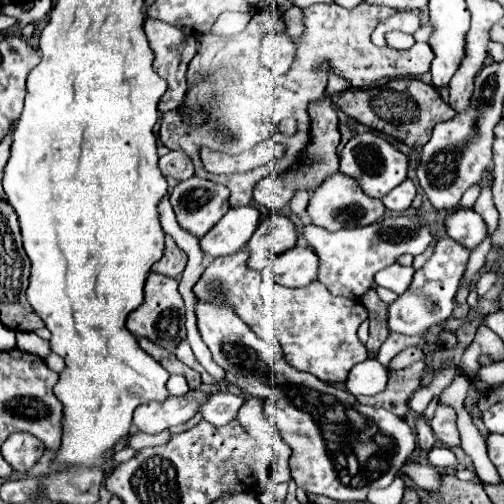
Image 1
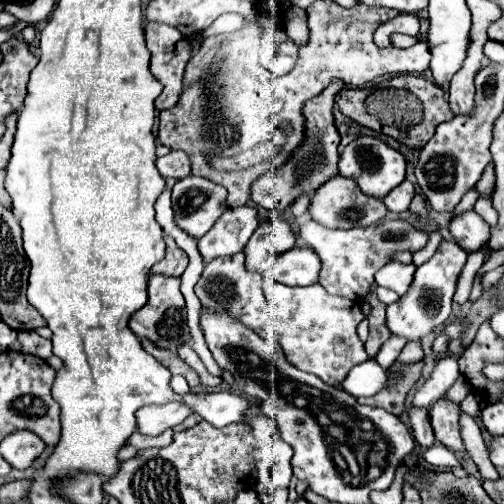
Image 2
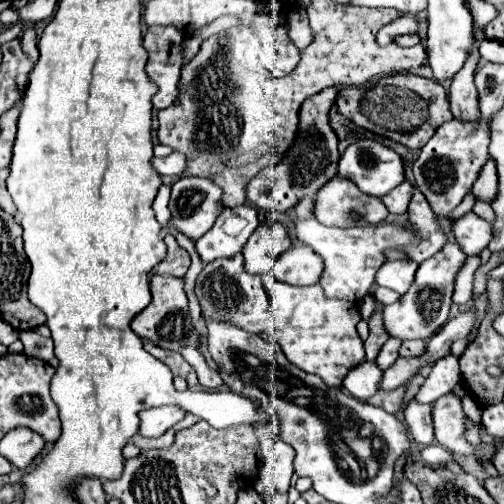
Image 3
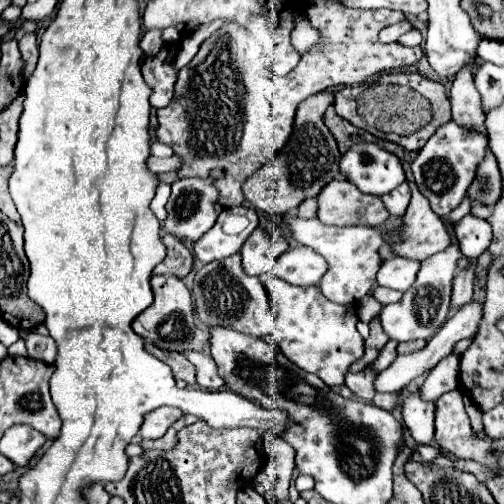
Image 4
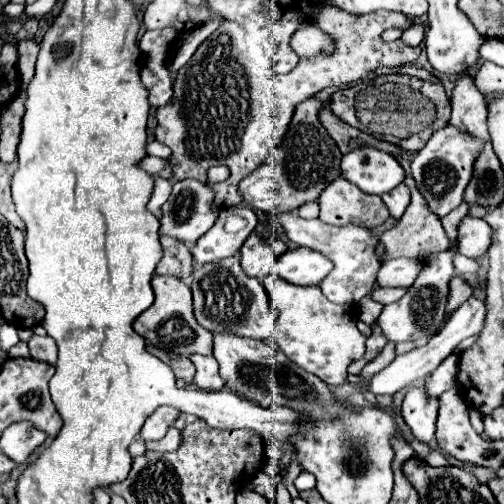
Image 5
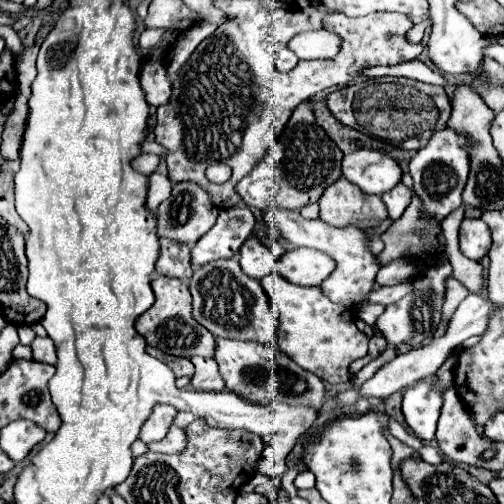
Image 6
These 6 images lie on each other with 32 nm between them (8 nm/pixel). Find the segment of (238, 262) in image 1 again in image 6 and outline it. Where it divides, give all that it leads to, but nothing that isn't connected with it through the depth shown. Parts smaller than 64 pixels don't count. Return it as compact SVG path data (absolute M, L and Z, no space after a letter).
M238 258L216 260L194 270L190 292L192 292L192 316L214 336L256 340L274 346L274 336L278 330L278 312L272 310L272 304L268 304L268 296L262 284L242 272Z

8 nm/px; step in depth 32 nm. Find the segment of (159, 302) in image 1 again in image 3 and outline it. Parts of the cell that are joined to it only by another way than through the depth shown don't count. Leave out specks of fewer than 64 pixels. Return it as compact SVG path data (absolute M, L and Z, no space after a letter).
M152 276L150 278L150 294L152 294L152 302L132 318L130 328L140 338L146 338L146 340L150 340L156 346L166 348L166 350L176 350L178 352L184 346L196 346L196 334L190 326L188 300L186 300L186 294L182 290L182 278Z

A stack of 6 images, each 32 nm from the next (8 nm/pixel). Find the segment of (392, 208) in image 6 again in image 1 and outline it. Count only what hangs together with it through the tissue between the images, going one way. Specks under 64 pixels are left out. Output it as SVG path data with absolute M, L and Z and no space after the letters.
M408 178L404 180L400 186L396 186L392 192L388 192L382 202L388 210L394 210L394 212L404 212L412 206L412 200L416 196L416 184Z

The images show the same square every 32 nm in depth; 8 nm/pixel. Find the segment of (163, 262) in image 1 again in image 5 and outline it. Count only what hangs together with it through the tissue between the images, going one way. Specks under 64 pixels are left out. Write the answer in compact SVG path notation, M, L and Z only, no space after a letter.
M170 236L160 238L164 246L164 258L156 266L156 274L168 274L176 278L188 278L192 274L192 254L188 246L180 240L172 240Z

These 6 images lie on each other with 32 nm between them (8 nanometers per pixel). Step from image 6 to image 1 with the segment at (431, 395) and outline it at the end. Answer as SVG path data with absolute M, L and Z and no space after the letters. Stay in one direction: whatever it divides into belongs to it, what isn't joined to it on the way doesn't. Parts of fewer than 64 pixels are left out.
M422 414L418 416L418 424L416 424L416 436L418 436L418 448L422 450L422 454L426 454L426 452L430 452L430 450L434 448L434 442L436 442L434 432L432 432L430 424L424 420L424 416L422 416Z

